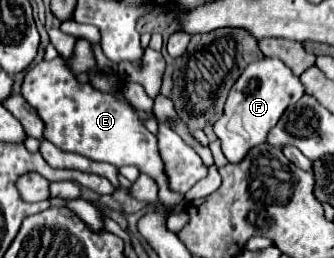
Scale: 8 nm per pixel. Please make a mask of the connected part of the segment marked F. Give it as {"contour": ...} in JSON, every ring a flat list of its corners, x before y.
{"contour":[[265,57,261,61,251,63,231,87,225,103,225,111,213,125,227,161,239,163,249,149,265,143,269,129,277,123,283,111,291,103,297,103,304,94,305,88,299,77,293,75,283,61,275,57]]}

